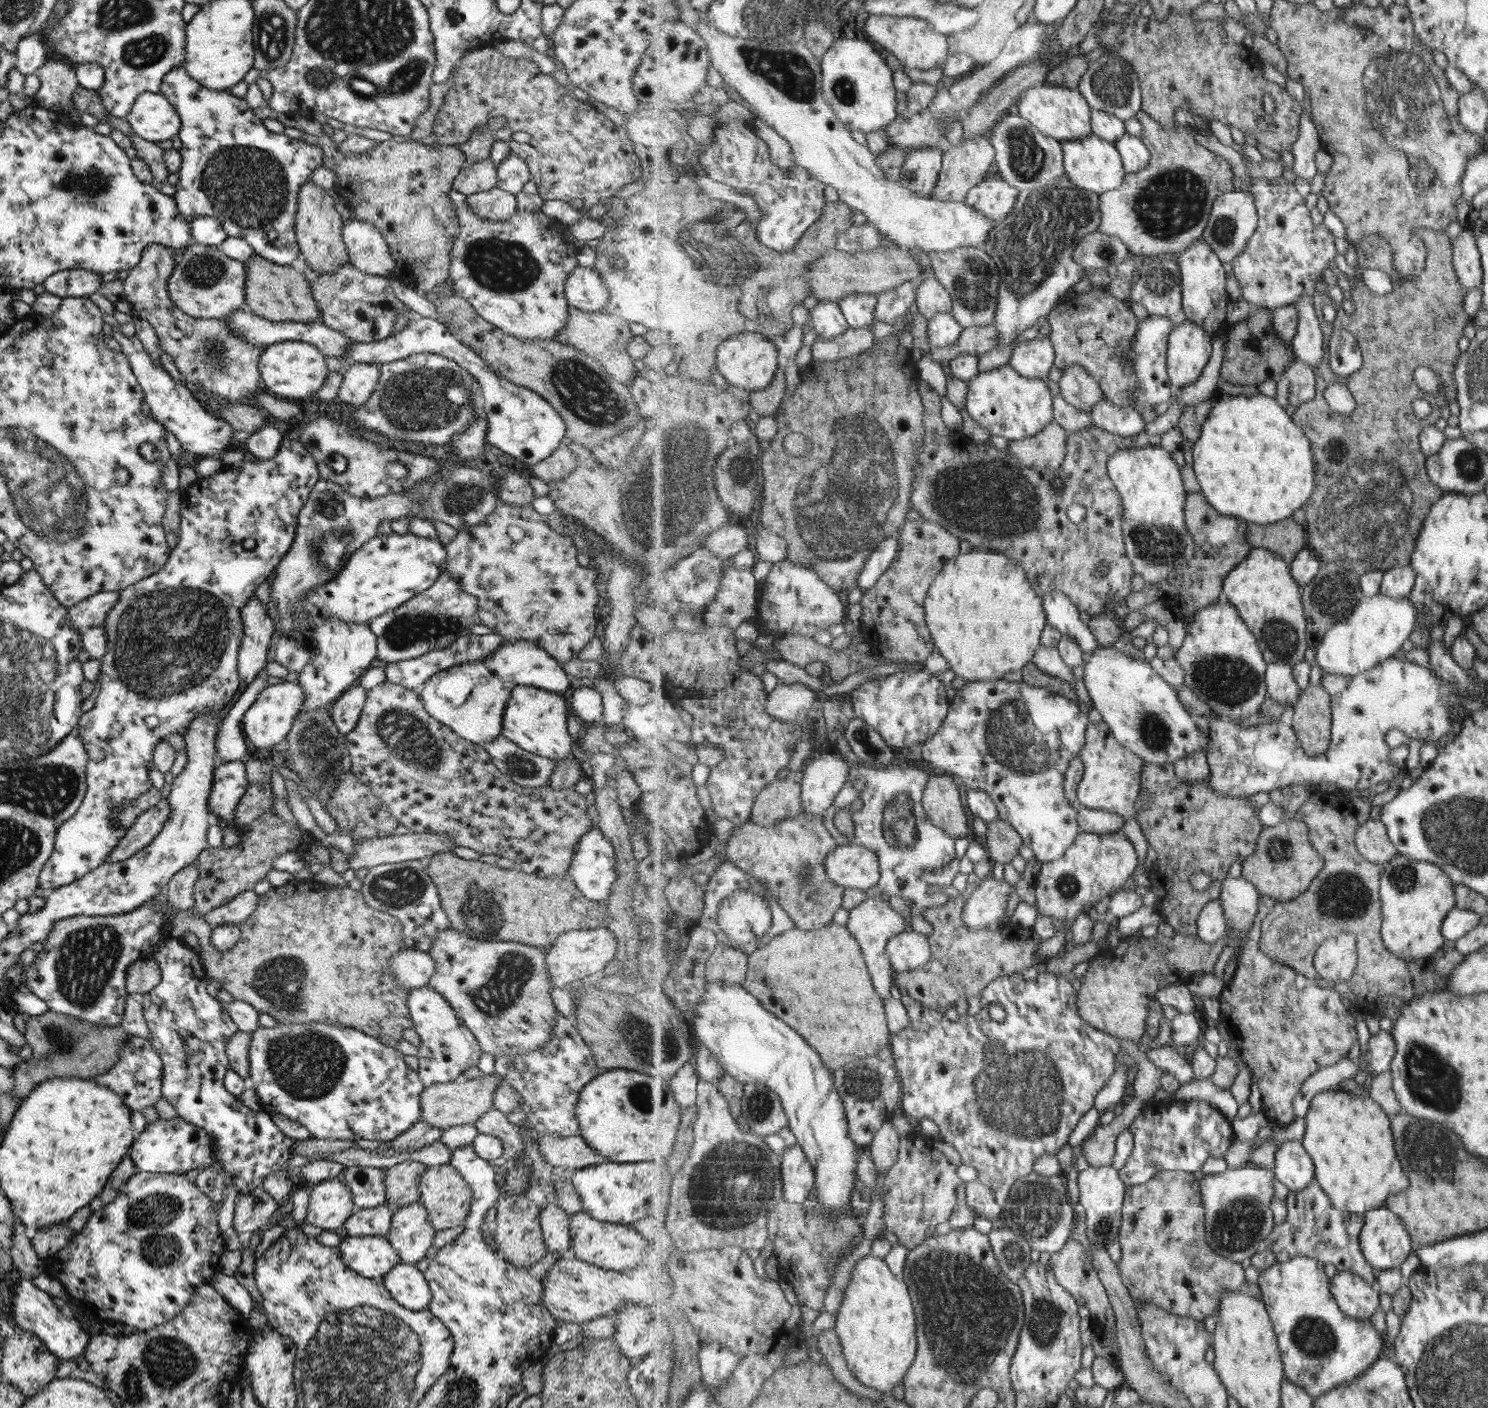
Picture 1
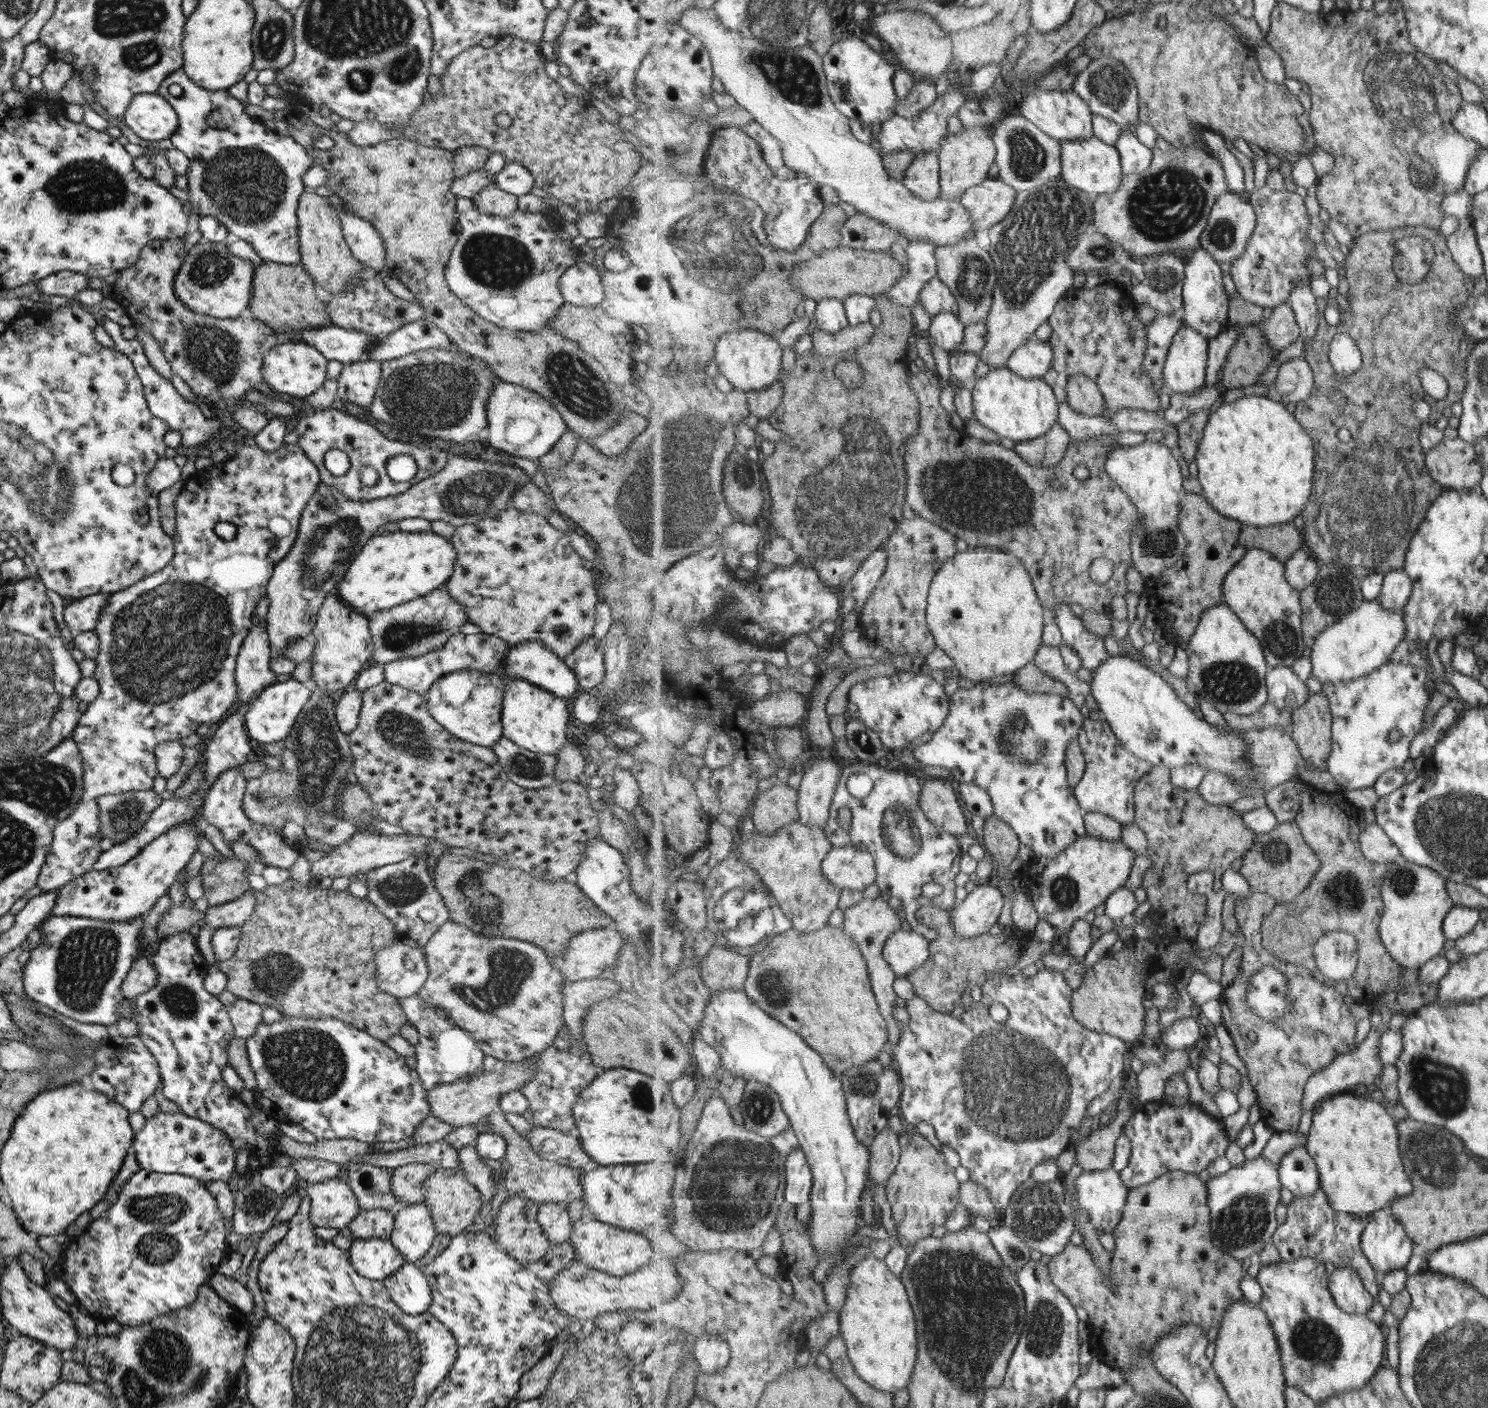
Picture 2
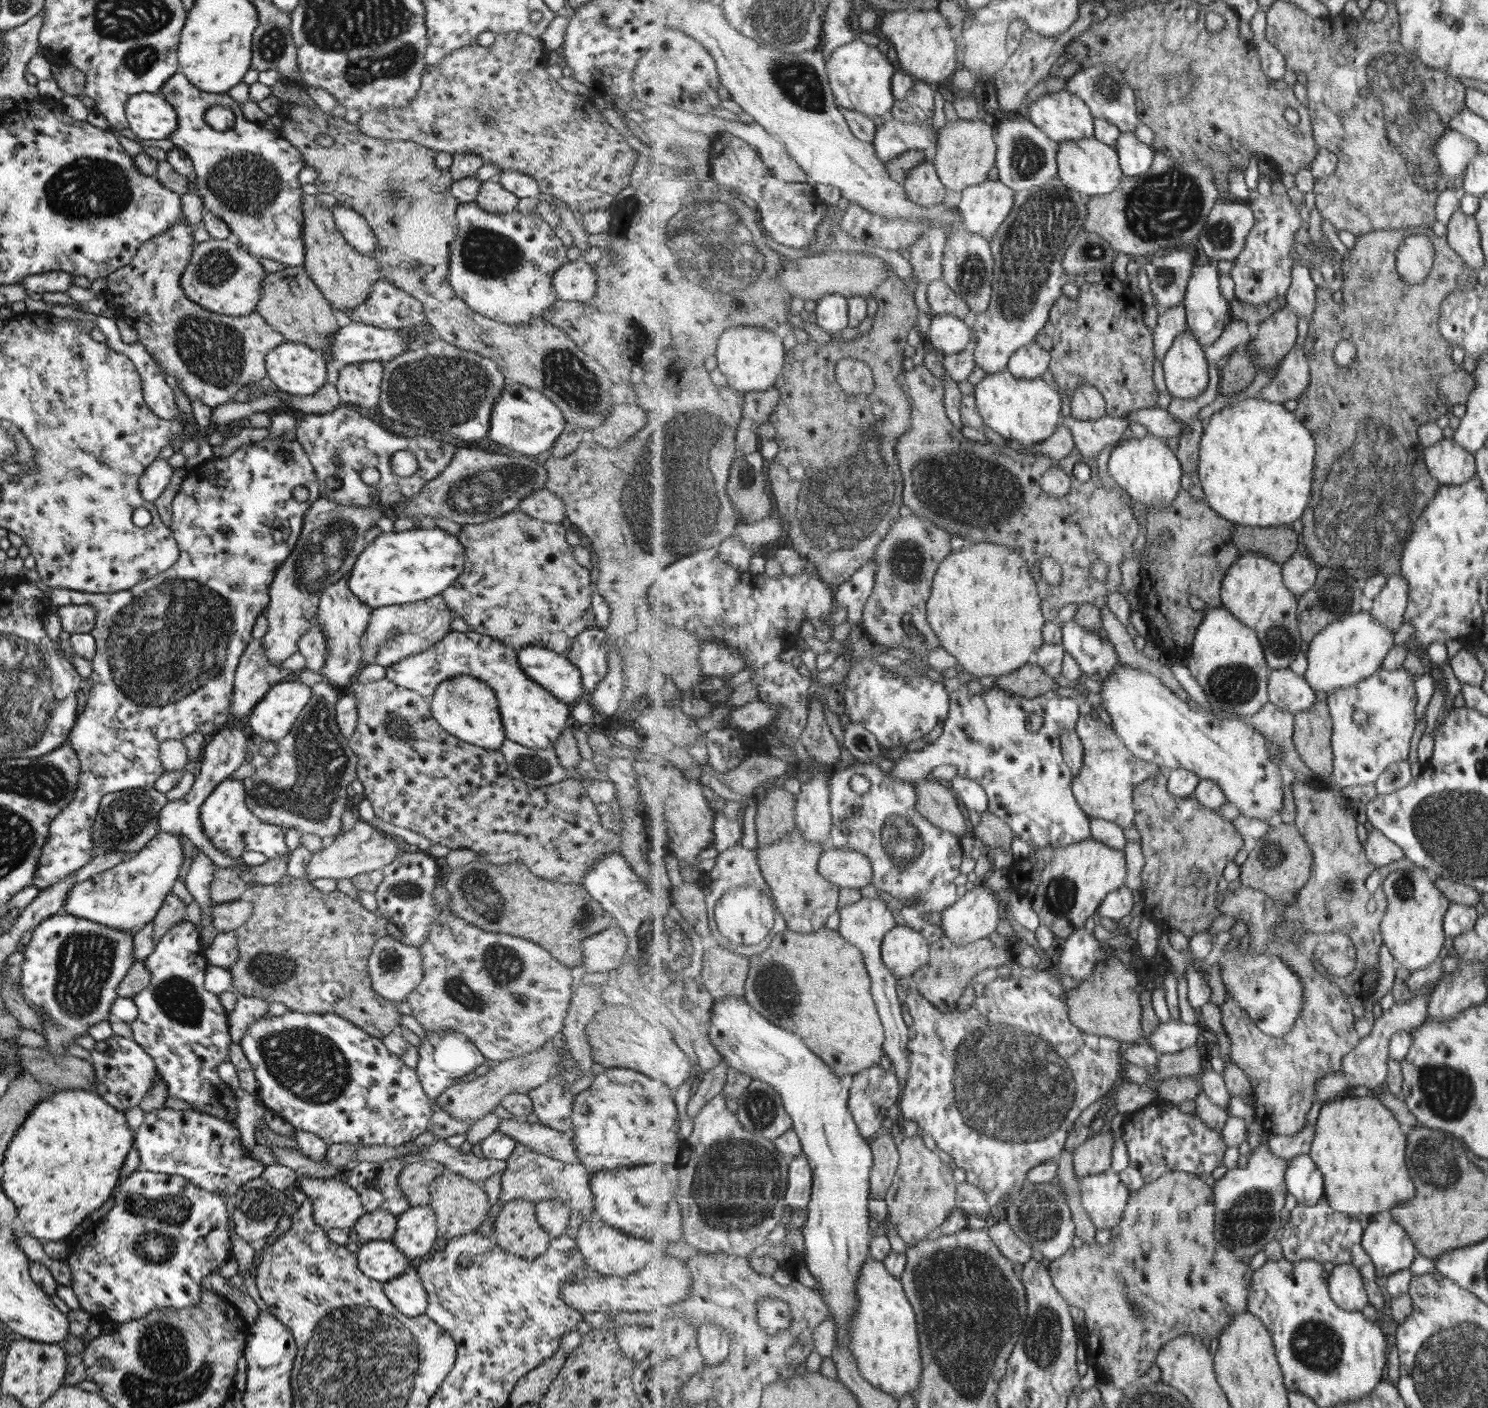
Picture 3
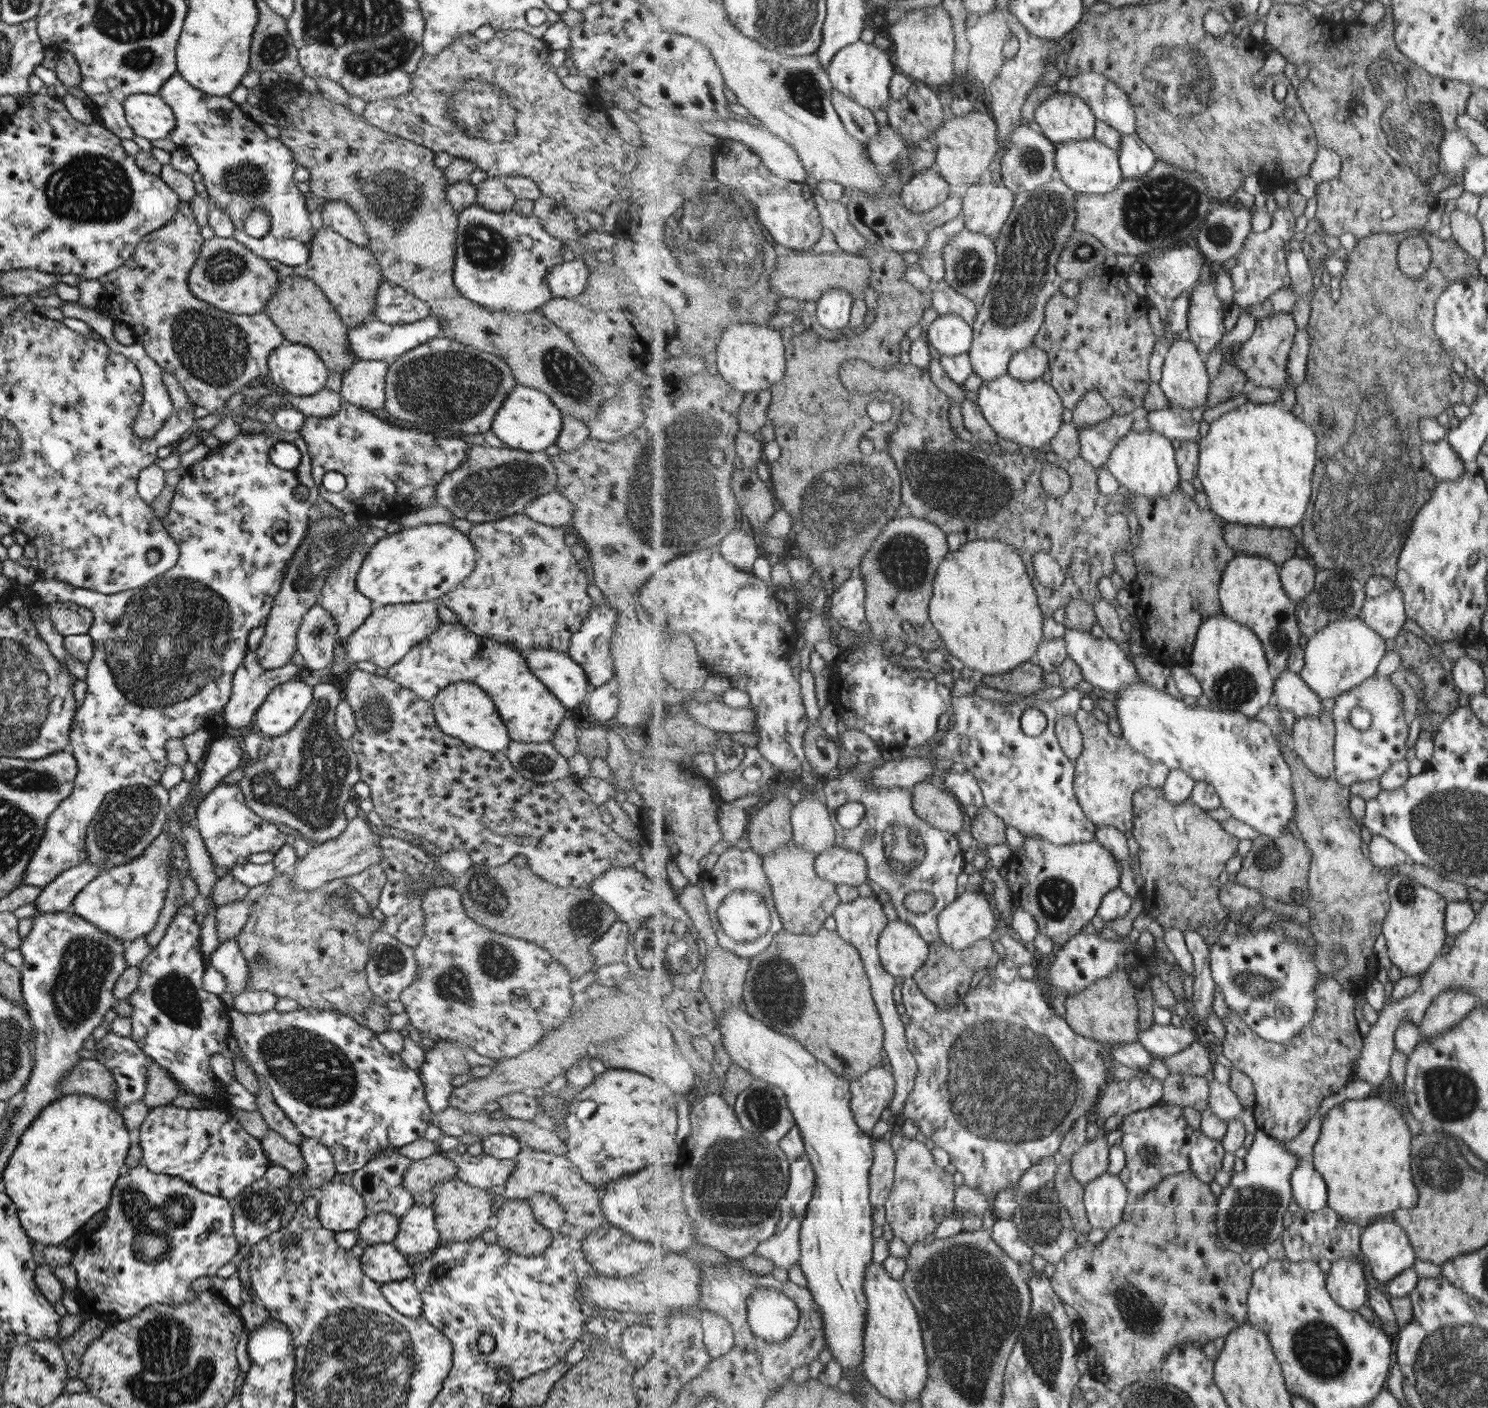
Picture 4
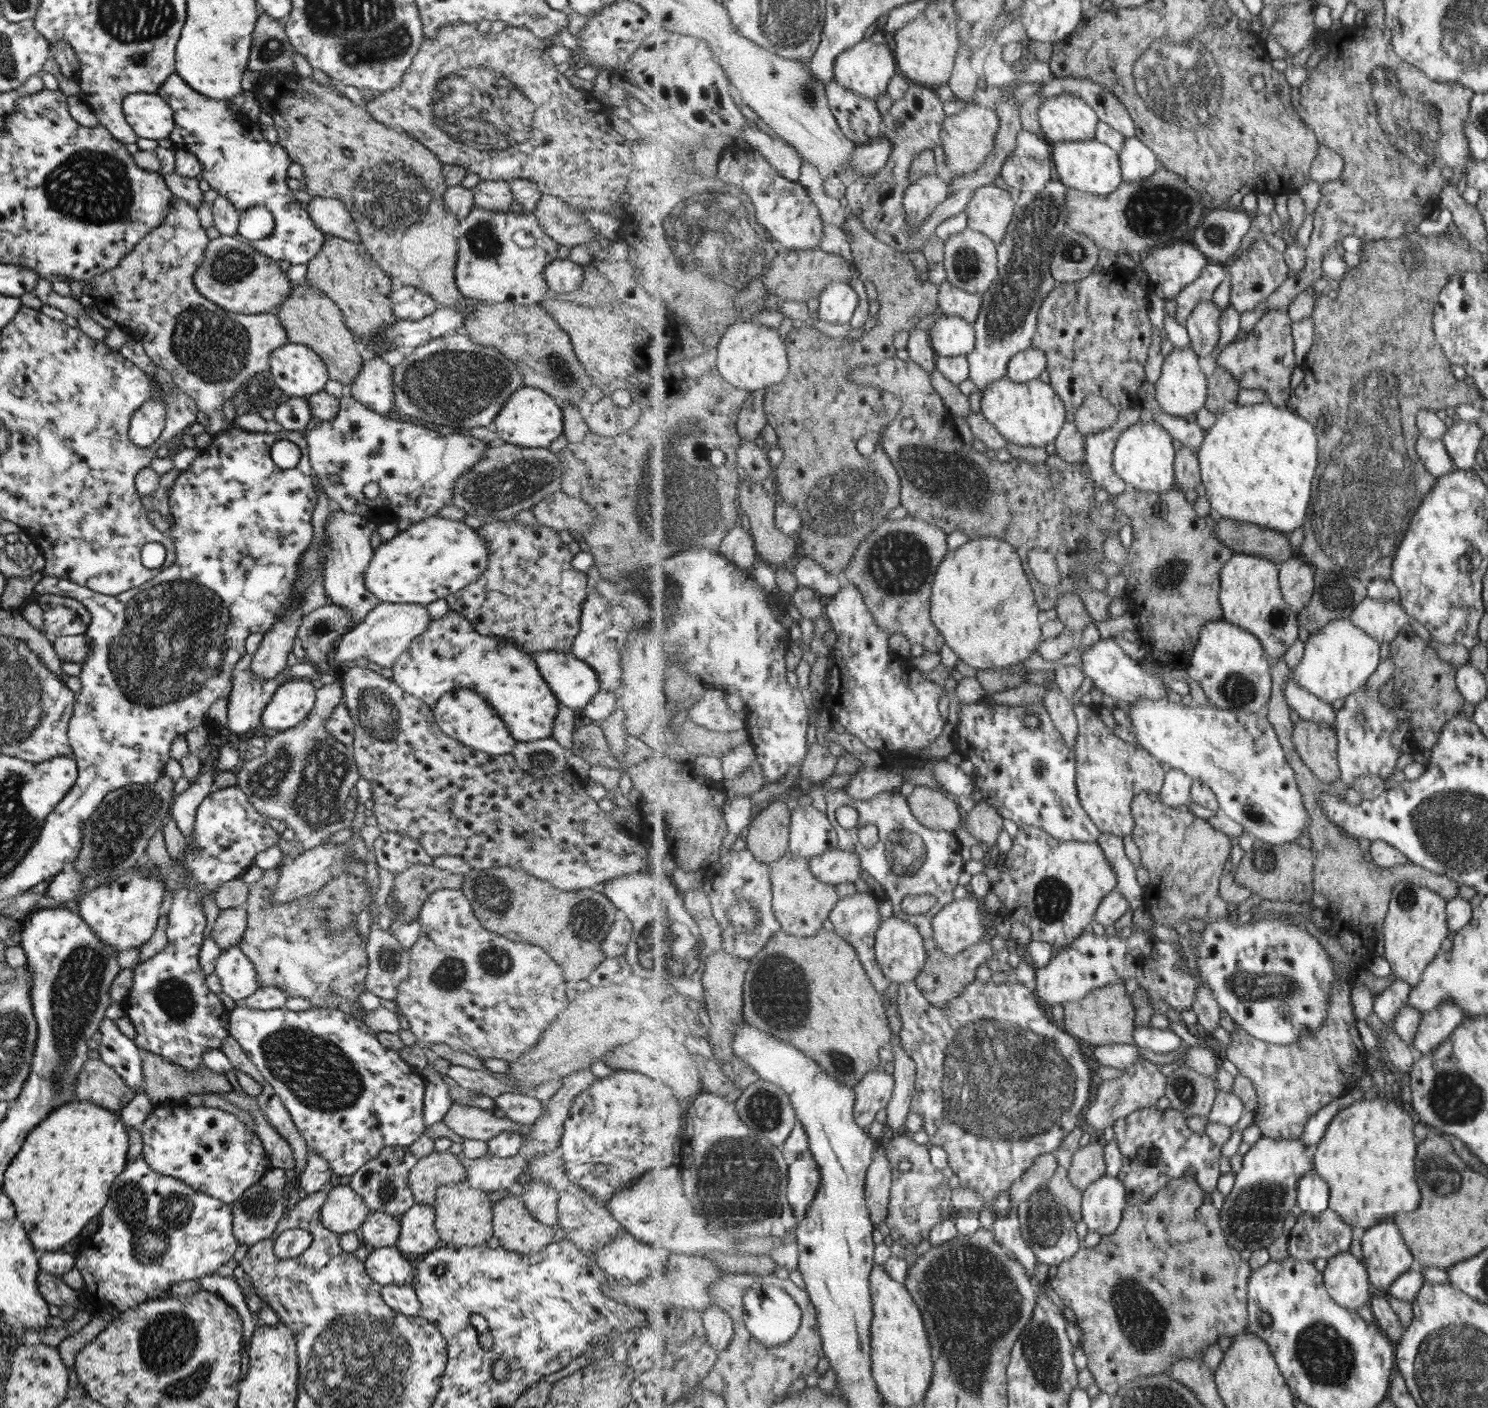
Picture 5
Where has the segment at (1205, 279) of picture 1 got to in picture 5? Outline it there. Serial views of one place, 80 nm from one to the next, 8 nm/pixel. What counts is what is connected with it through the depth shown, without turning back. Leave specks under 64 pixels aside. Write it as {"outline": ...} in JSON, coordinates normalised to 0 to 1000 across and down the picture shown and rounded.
{"outline":[[[808,213],[798,226],[797,235],[806,253],[814,252],[819,244],[821,221],[816,213]]]}

